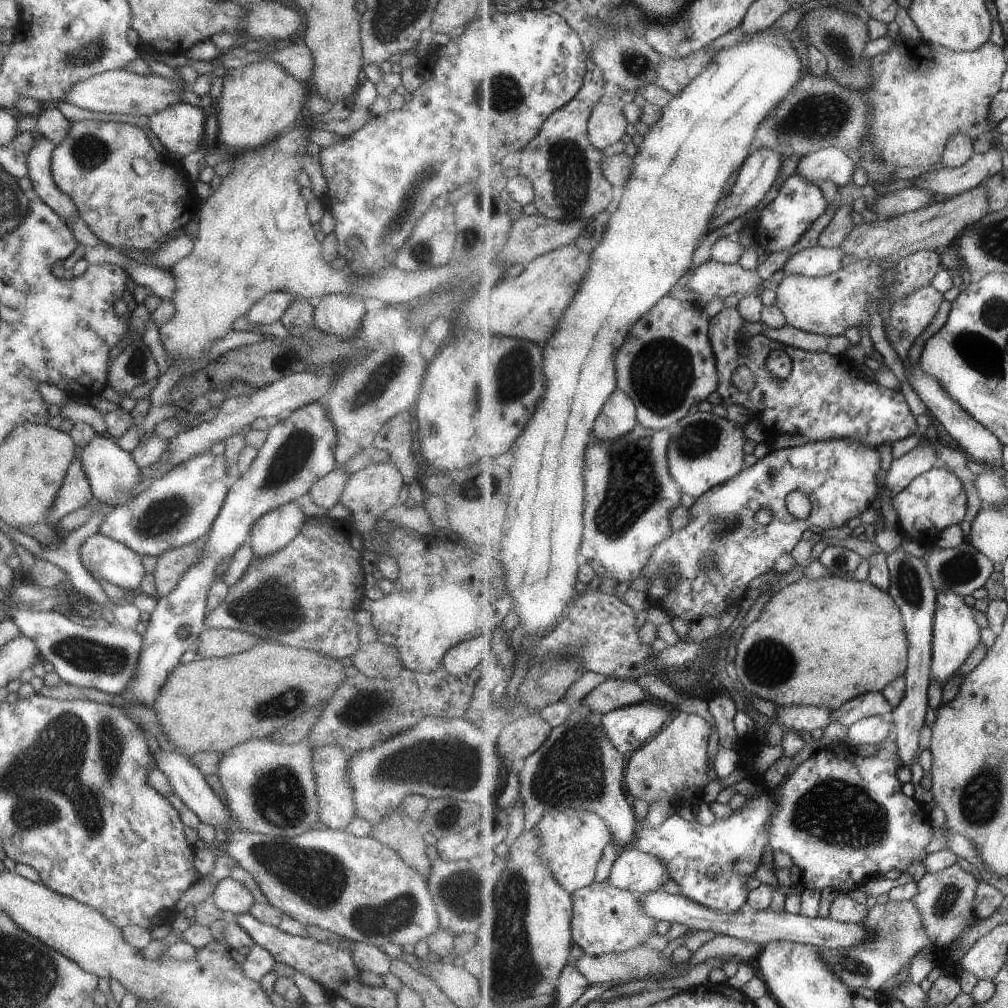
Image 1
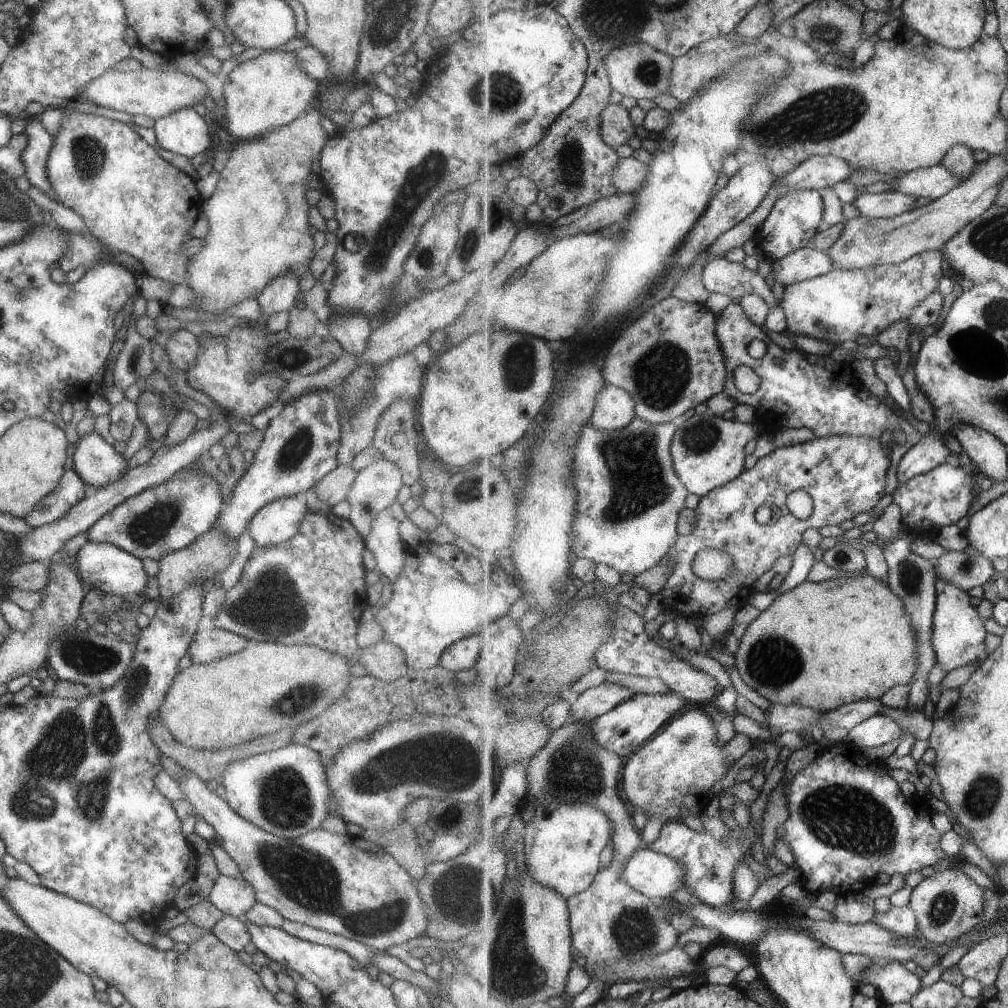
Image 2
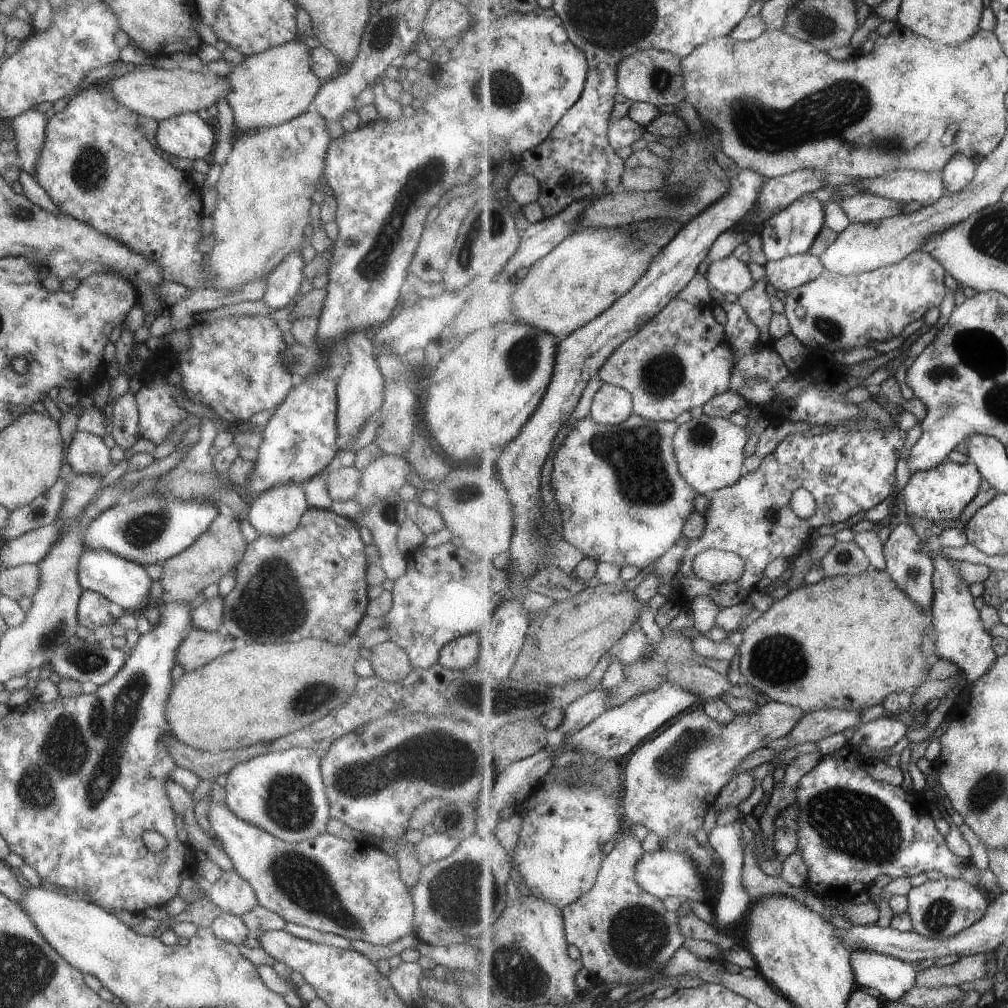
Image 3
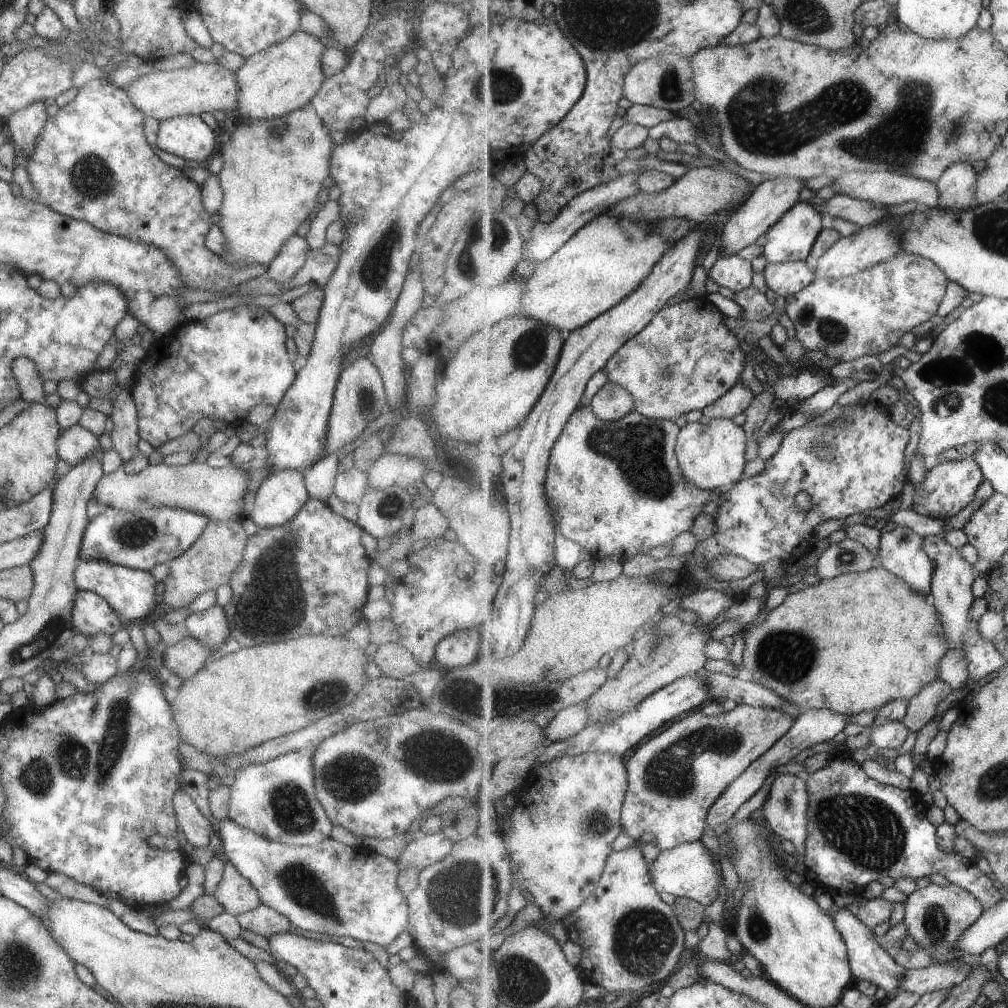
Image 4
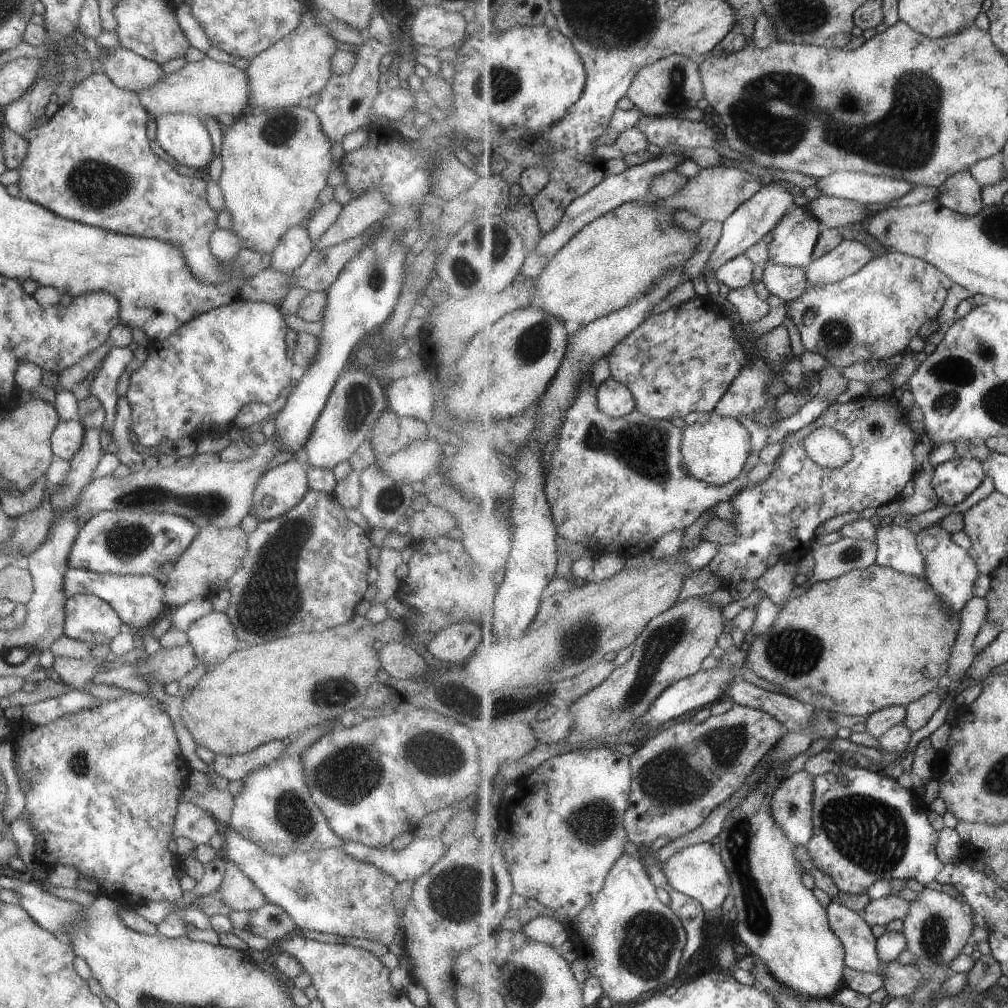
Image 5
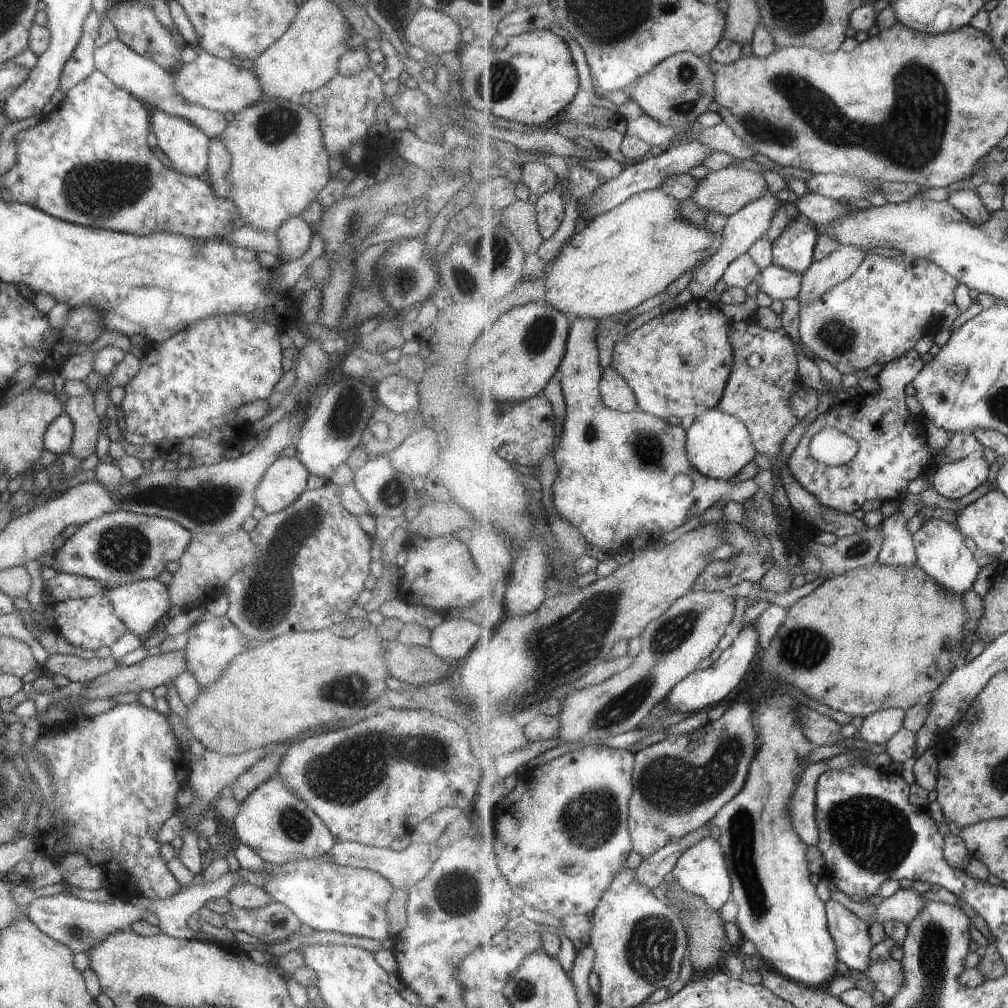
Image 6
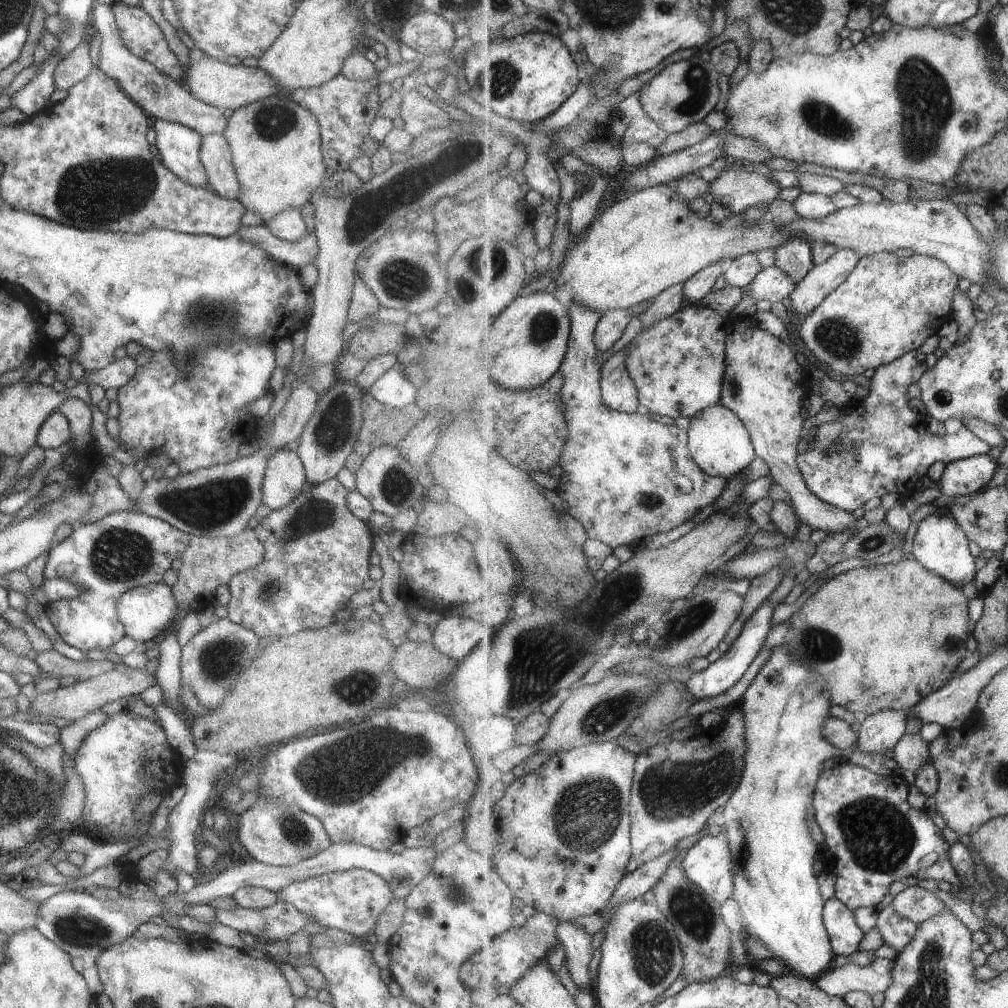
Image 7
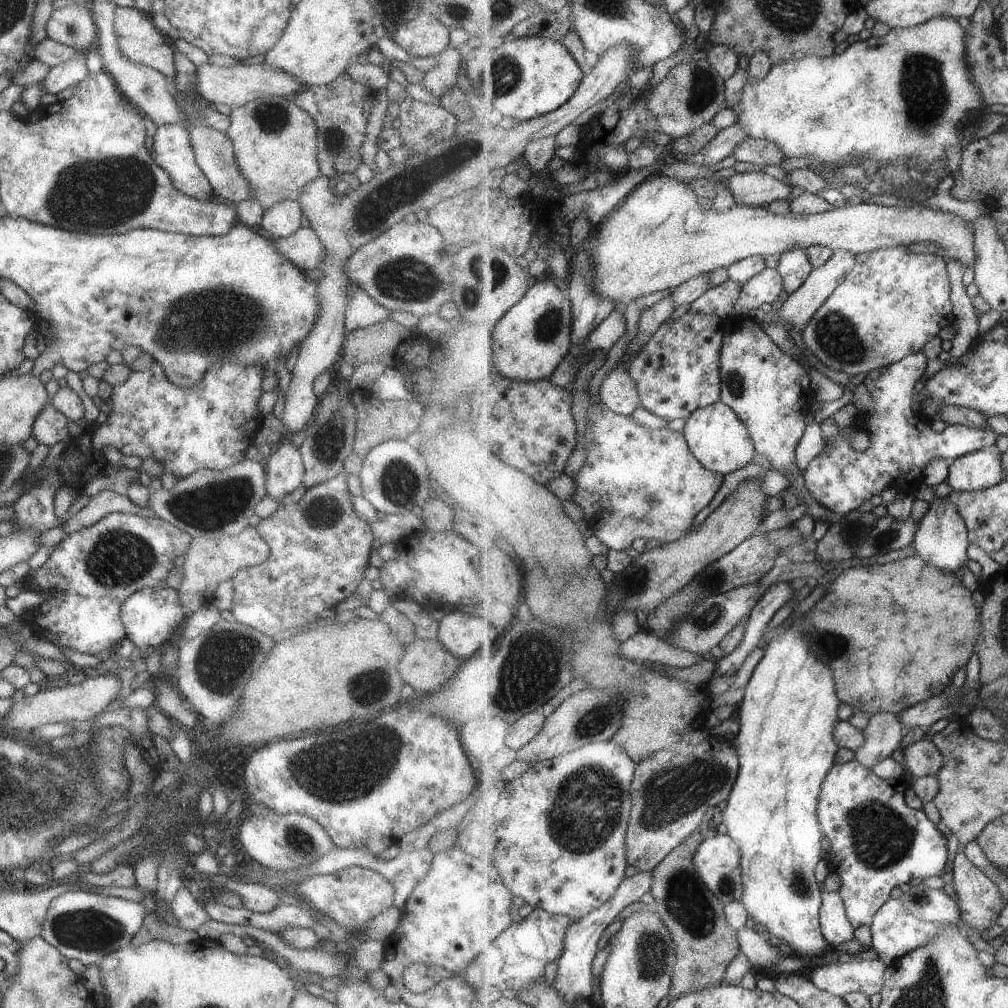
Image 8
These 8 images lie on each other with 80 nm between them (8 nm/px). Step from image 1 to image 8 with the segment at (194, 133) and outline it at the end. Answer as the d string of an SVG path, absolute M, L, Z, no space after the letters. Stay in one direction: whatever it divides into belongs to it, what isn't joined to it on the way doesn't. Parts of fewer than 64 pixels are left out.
M177 123L157 125L155 133L152 136L152 141L151 158L153 162L167 174L171 181L171 186L175 188L175 190L178 190L185 196L199 200L209 201L216 199L208 180L205 178L202 170L195 164L188 132L184 126Z

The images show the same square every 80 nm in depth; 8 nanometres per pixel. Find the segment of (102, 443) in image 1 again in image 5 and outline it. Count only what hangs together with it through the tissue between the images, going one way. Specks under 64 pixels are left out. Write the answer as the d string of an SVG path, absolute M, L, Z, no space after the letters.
M78 418L58 422L49 438L51 453L56 460L71 460L71 456L79 450L79 444L83 442L83 426Z

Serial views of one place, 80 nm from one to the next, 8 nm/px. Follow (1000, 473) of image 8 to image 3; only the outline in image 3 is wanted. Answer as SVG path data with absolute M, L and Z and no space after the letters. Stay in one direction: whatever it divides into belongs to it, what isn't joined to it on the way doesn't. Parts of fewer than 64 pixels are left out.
M949 460L928 471L917 471L912 474L906 484L903 494L906 514L911 517L927 518L933 522L957 520L967 504L979 494L982 474L973 460L965 463L952 463Z

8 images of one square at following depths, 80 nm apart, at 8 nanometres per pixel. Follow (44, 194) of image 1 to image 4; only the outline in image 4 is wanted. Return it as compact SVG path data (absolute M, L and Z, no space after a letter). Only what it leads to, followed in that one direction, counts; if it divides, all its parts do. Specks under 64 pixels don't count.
M43 101L31 102L28 106L8 114L3 120L7 124L10 142L20 150L24 158L30 157L34 140L46 121Z

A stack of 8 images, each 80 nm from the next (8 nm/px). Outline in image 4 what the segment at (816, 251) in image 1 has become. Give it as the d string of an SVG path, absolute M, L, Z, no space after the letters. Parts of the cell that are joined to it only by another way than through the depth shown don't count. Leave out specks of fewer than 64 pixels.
M805 260L768 263L763 273L768 288L785 299L798 294L818 278L818 268L811 268Z

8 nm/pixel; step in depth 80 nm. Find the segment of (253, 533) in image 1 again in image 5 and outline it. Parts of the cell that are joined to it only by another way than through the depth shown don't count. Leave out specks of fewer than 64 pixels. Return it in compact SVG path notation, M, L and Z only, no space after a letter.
M297 460L267 470L252 491L251 506L255 518L273 520L291 510L307 493L306 468Z

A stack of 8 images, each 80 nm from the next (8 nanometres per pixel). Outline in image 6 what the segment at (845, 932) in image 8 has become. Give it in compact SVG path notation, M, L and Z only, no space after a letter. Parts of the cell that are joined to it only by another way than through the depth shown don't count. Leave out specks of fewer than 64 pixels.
M826 903L830 933L835 939L838 958L849 969L864 971L870 964L872 951L869 922L849 910L844 903Z

